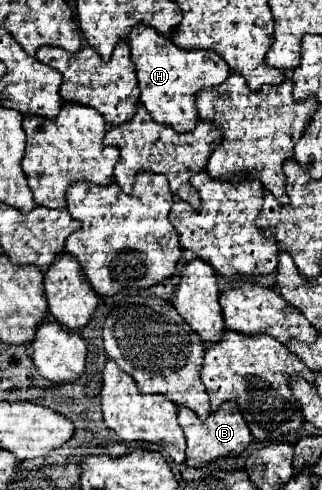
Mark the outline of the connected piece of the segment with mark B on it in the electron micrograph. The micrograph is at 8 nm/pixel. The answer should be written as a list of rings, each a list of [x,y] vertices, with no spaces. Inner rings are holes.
[[[225,401],[217,411],[209,413],[209,417],[205,421],[201,421],[189,407],[179,407],[177,421],[185,433],[185,439],[187,439],[185,463],[189,467],[201,467],[221,455],[239,455],[253,441],[251,431],[247,427],[245,419],[241,417],[237,403],[233,403],[233,401]]]

